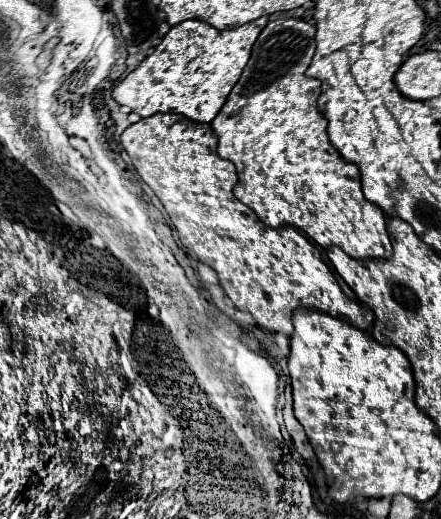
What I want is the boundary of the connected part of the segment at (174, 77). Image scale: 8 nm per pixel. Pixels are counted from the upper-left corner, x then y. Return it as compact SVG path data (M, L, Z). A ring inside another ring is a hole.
M261 16L229 30L215 30L201 20L185 20L171 26L153 54L113 88L113 100L121 106L129 106L141 118L153 116L155 112L175 112L195 122L211 122L239 80L255 36L259 36L267 20L267 16Z

